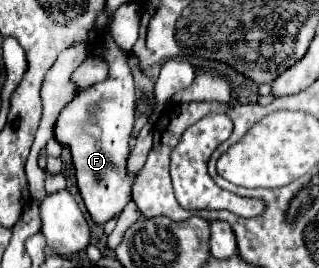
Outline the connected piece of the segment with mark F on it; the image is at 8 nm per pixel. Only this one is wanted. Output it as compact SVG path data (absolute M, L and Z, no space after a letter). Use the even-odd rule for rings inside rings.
M109 34L101 36L101 40L93 44L91 54L103 58L109 64L109 76L99 84L79 90L73 100L61 110L53 132L55 140L71 150L77 186L93 222L105 224L131 200L131 184L135 178L127 176L125 164L131 152L129 140L133 134L137 96L133 74L127 62L129 54L121 50Z

